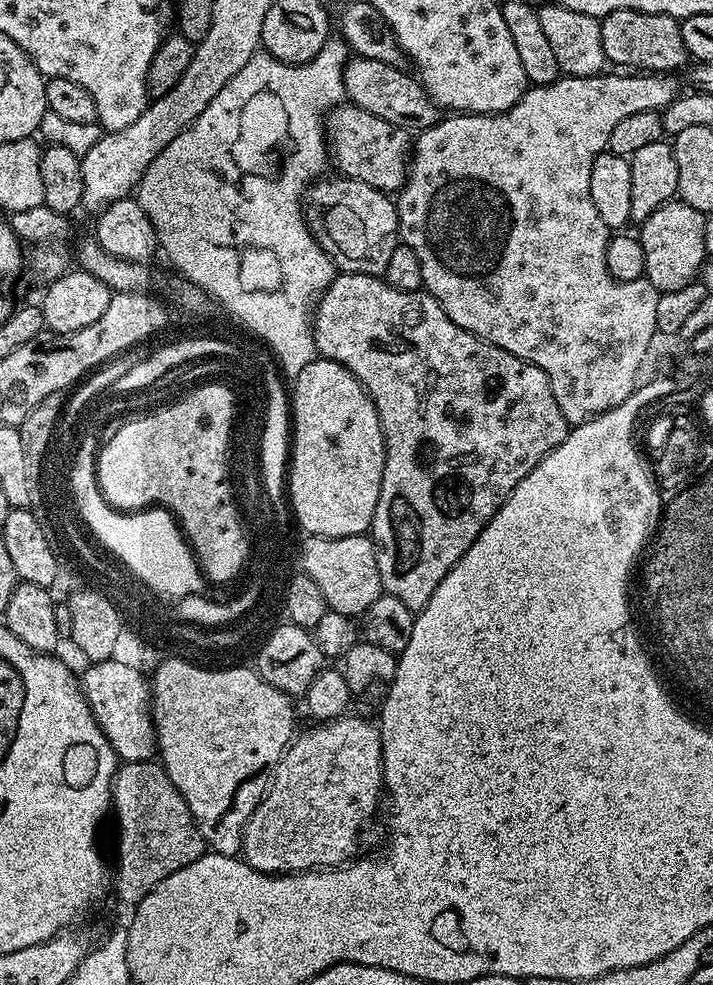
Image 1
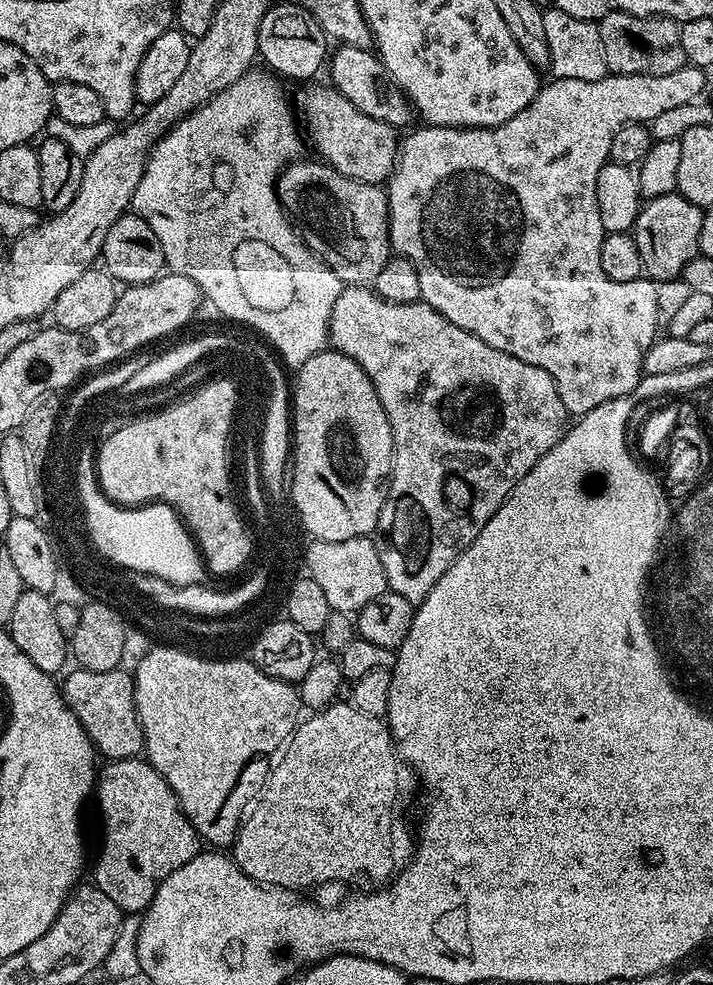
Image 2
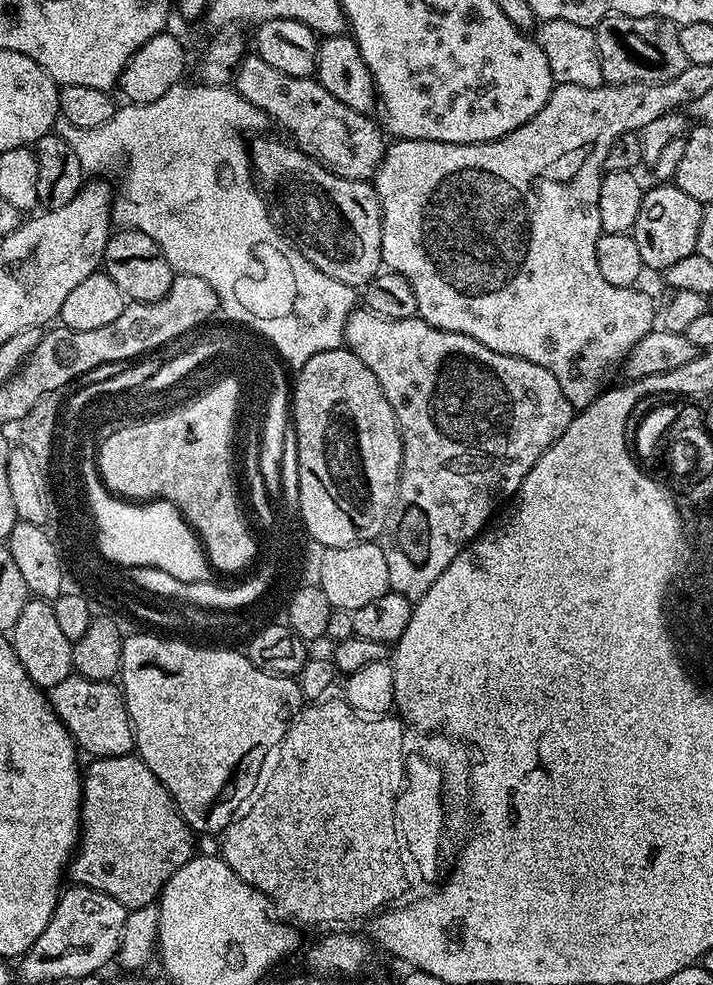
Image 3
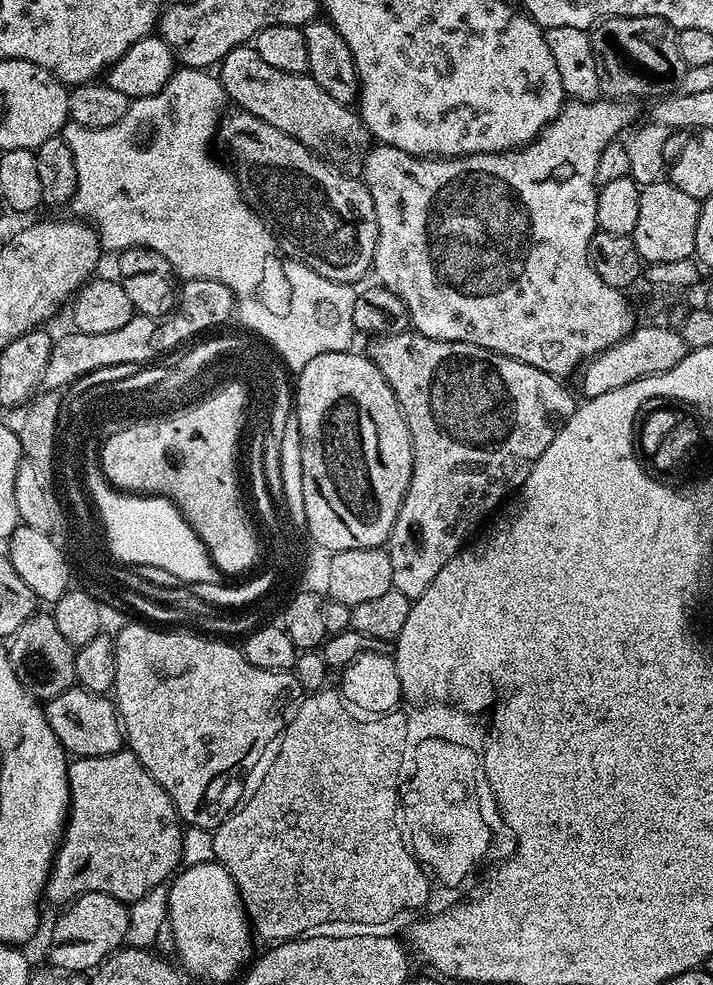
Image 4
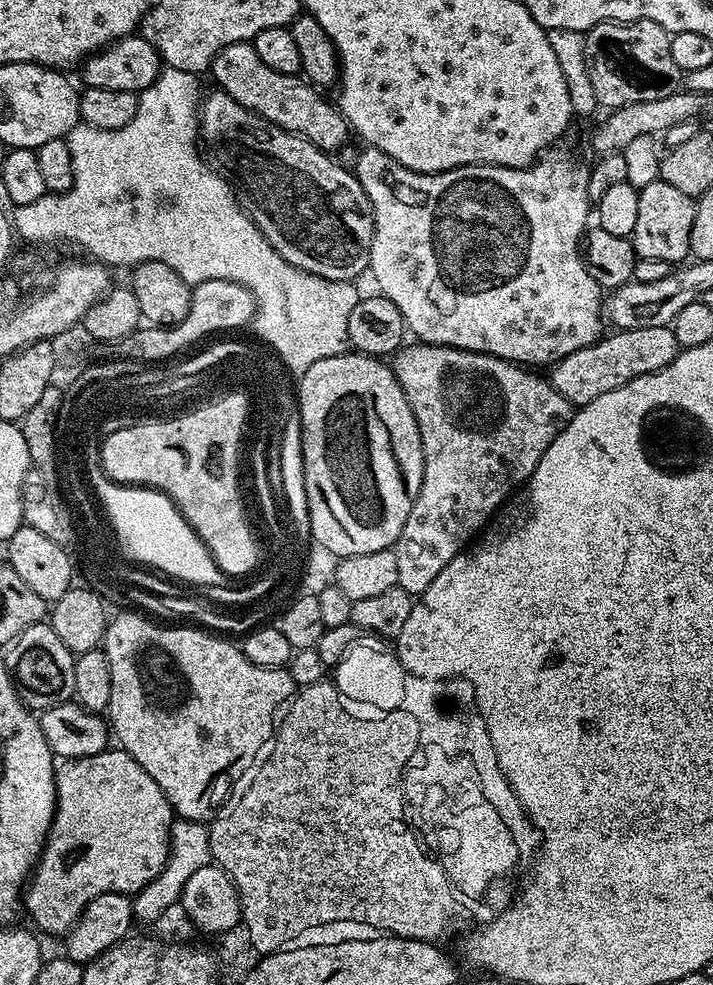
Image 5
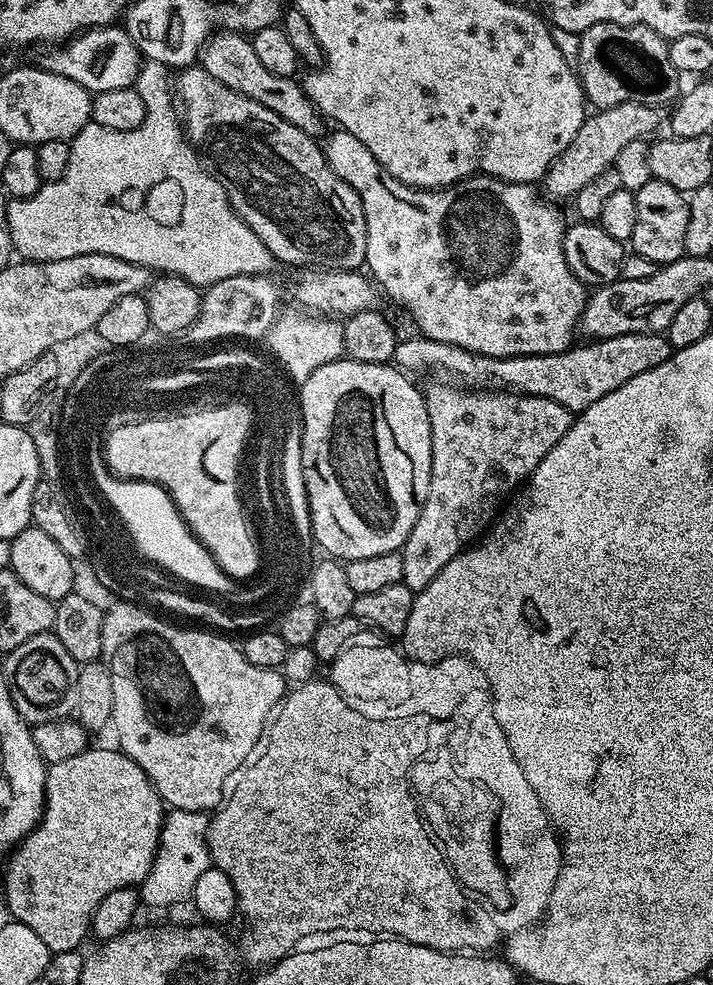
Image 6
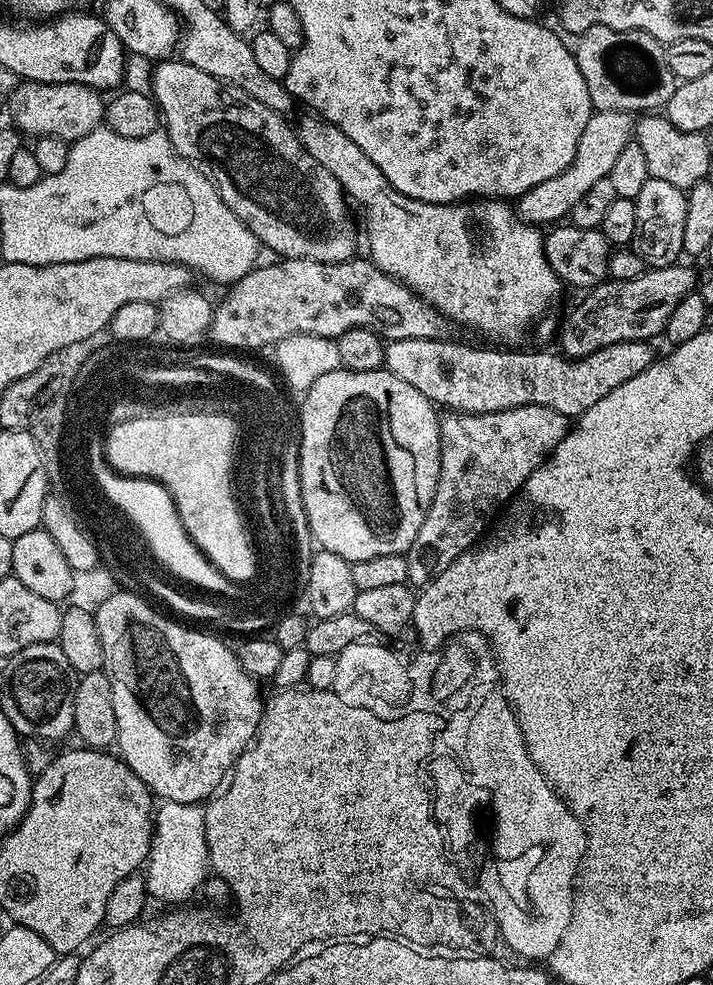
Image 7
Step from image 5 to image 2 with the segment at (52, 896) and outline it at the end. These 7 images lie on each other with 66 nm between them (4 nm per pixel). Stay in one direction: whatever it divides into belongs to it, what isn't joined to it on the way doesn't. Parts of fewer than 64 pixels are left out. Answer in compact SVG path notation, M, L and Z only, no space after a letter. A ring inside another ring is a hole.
M144 758L113 760L99 769L94 787L104 837L92 868L97 888L125 914L140 914L154 898L158 886L178 866L186 866L202 851L200 835L186 818L174 790Z

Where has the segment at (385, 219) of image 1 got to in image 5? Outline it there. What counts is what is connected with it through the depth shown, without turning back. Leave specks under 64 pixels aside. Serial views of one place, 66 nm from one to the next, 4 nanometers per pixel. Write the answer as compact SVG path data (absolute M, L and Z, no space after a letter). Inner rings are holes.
M219 90L203 97L198 113L200 117L199 143L203 155L213 172L216 172L232 187L239 204L254 226L278 250L286 262L302 272L309 272L327 280L352 282L369 271L368 259L372 249L374 218L372 207L366 198L366 190L340 164L335 164L333 157L296 132L288 132L271 124L256 112L246 110L230 94Z

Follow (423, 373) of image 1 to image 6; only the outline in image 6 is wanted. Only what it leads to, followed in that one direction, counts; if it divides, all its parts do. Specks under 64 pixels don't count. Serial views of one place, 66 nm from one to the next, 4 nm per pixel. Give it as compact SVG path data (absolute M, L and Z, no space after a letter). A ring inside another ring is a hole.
M448 382L436 383L440 384L423 389L430 416L430 490L418 522L414 522L414 530L410 530L410 538L406 538L402 549L402 582L414 594L430 586L442 566L469 547L493 523L496 507L503 505L527 481L538 462L558 446L574 419L573 412L566 410L566 406L558 406L558 402L550 402L550 398L509 394L504 390L461 390Z

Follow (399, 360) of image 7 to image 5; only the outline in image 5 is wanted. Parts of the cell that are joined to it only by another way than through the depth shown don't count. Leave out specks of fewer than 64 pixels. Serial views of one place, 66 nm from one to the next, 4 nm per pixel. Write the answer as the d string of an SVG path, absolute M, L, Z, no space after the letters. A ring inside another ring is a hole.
M669 326L621 328L611 334L582 350L574 350L574 354L566 354L566 358L551 365L550 381L554 390L574 406L594 402L594 398L602 398L602 394L610 394L610 390L618 390L618 386L626 386L642 374L654 374L670 366L681 351Z

